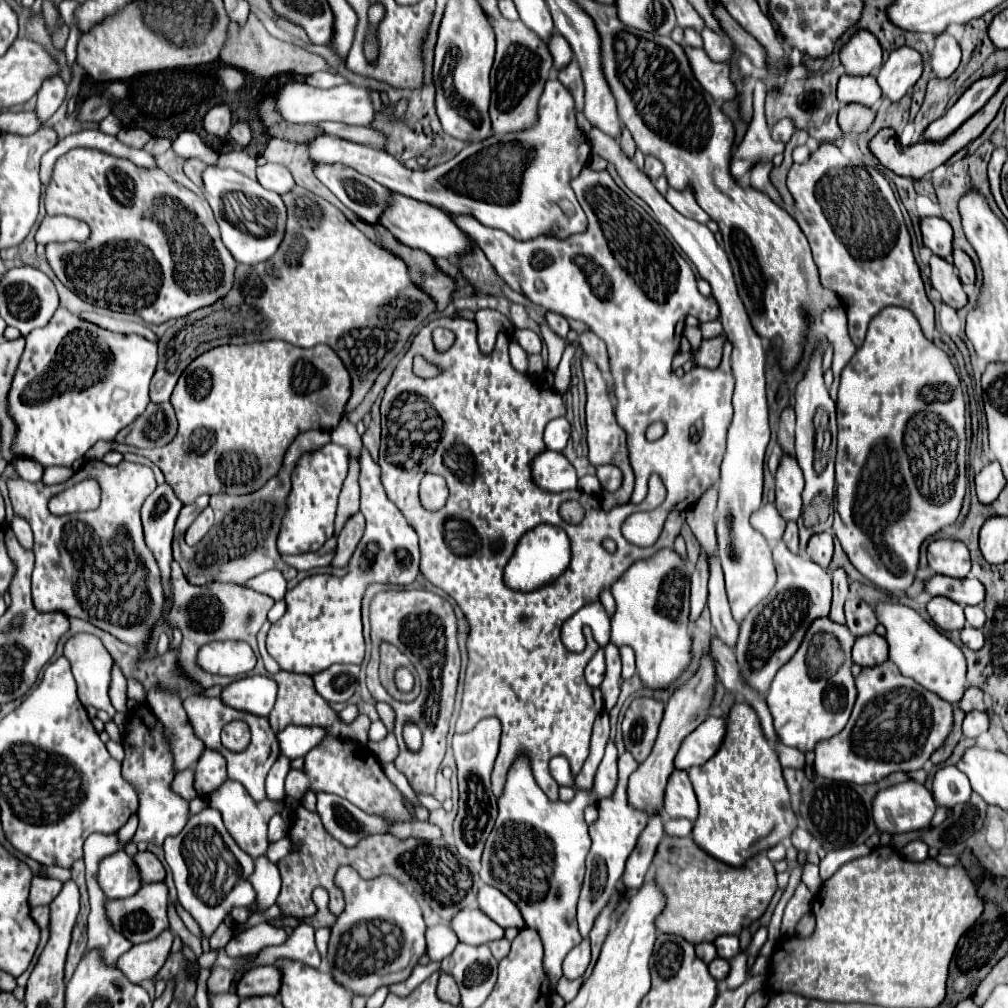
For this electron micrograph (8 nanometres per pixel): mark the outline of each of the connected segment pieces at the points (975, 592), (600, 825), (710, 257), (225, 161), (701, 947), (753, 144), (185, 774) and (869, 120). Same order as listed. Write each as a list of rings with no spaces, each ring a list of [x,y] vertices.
[[[933,575],[925,585],[925,591],[931,595],[943,595],[961,607],[967,605],[983,605],[985,603],[985,587],[975,577],[953,579],[945,575]]]
[[[625,751],[619,757],[619,783],[615,787],[615,793],[599,801],[599,819],[593,825],[589,825],[589,835],[591,835],[593,845],[587,855],[587,873],[585,873],[585,881],[583,881],[583,889],[581,889],[581,897],[577,905],[577,921],[579,921],[579,931],[583,937],[587,937],[587,933],[591,931],[595,923],[595,917],[601,913],[611,893],[615,891],[623,875],[625,861],[633,853],[637,839],[649,821],[649,815],[633,811],[627,805],[627,779],[637,767],[639,763],[633,759],[633,755],[629,755],[629,751]]]
[[[593,127],[587,133],[587,143],[591,147],[591,153],[611,163],[617,175],[627,185],[627,189],[631,189],[637,197],[641,197],[653,209],[655,219],[673,235],[677,245],[697,267],[701,279],[705,279],[711,285],[713,299],[717,301],[719,311],[721,311],[719,321],[723,325],[723,331],[729,343],[733,345],[731,361],[733,361],[733,377],[737,381],[735,395],[733,395],[735,415],[727,433],[727,453],[721,463],[715,527],[717,527],[717,541],[719,541],[717,557],[725,573],[725,587],[727,587],[731,613],[733,613],[733,619],[741,623],[741,619],[745,619],[745,615],[775,585],[775,565],[771,559],[771,549],[765,537],[749,525],[749,515],[761,507],[761,499],[763,499],[763,459],[765,459],[765,449],[771,435],[769,423],[767,423],[767,397],[765,397],[765,347],[757,331],[753,331],[753,325],[749,325],[749,315],[745,311],[745,305],[741,303],[741,297],[737,295],[737,285],[735,285],[725,249],[717,245],[707,225],[701,225],[695,219],[689,219],[685,215],[679,215],[679,211],[673,209],[669,201],[655,189],[655,185],[637,167],[637,163],[625,157],[617,139],[613,139],[611,135],[603,135],[601,129]]]
[[[229,151],[229,153],[221,155],[221,157],[219,157],[219,165],[221,165],[221,167],[237,169],[237,171],[245,173],[247,177],[255,179],[255,167],[257,167],[257,163],[255,163],[253,157],[249,157],[249,155],[243,153],[243,151]]]
[[[699,943],[695,949],[697,949],[697,957],[701,957],[705,963],[711,963],[717,957],[717,949],[713,947],[713,943]]]
[[[757,79],[757,83],[755,83],[753,97],[755,97],[755,101],[753,101],[753,107],[755,107],[753,121],[751,121],[747,133],[745,133],[743,143],[731,155],[731,175],[733,175],[735,181],[745,177],[757,161],[773,159],[777,153],[783,153],[783,149],[785,149],[783,143],[771,139],[771,131],[765,123],[763,103],[765,103],[765,97],[767,97],[767,85],[761,79]]]
[[[185,769],[185,771],[179,771],[177,777],[175,777],[175,781],[173,781],[173,789],[175,789],[181,797],[185,797],[187,801],[197,797],[197,789],[193,787],[193,779],[195,779],[193,769]]]
[[[861,103],[843,105],[839,109],[839,127],[843,131],[867,131],[875,121],[875,111],[871,107],[861,107]]]

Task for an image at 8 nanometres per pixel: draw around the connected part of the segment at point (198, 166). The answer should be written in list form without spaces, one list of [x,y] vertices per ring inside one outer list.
[[[187,159],[185,161],[185,175],[197,185],[197,187],[203,187],[203,179],[201,179],[201,173],[205,171],[205,163],[203,161],[197,161],[197,159]]]

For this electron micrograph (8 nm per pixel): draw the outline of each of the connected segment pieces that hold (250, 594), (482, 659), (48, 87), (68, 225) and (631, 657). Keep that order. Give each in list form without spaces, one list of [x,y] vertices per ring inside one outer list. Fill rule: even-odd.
[[[179,563],[171,565],[171,581],[173,581],[173,589],[175,589],[175,603],[173,603],[173,613],[169,615],[169,623],[173,627],[179,627],[183,631],[183,643],[181,643],[181,653],[179,653],[179,661],[183,665],[183,669],[187,673],[191,673],[193,669],[199,669],[197,675],[189,675],[191,679],[199,681],[203,689],[209,689],[213,685],[229,685],[233,683],[237,677],[223,677],[223,675],[209,675],[207,671],[201,671],[199,663],[197,663],[197,651],[211,641],[225,641],[225,639],[239,639],[245,641],[253,647],[255,655],[259,655],[257,649],[257,631],[261,629],[261,625],[267,619],[269,613],[269,595],[257,593],[245,585],[239,583],[207,583],[205,587],[197,587],[191,585]]]
[[[439,317],[439,319],[431,321],[429,325],[425,325],[425,327],[415,335],[415,339],[413,339],[411,349],[407,351],[407,355],[399,361],[399,365],[397,365],[397,369],[395,369],[395,373],[393,373],[393,377],[391,377],[391,381],[389,381],[389,385],[387,385],[387,389],[385,389],[383,401],[381,401],[383,435],[381,435],[379,465],[381,465],[381,481],[383,481],[383,487],[385,487],[387,497],[399,507],[399,511],[403,513],[403,517],[407,519],[407,523],[417,531],[417,535],[419,535],[419,539],[421,539],[421,573],[425,575],[427,581],[431,581],[435,587],[441,587],[447,595],[451,595],[451,597],[457,601],[457,605],[461,607],[461,611],[465,613],[465,617],[467,617],[467,621],[469,621],[469,625],[471,625],[469,639],[467,639],[469,665],[467,665],[467,675],[465,675],[463,705],[461,705],[461,713],[459,713],[459,719],[457,719],[457,733],[469,731],[469,729],[475,726],[476,721],[481,721],[483,717],[491,717],[491,715],[499,717],[499,719],[501,719],[501,725],[503,725],[503,735],[501,735],[499,757],[497,757],[497,761],[495,761],[495,769],[493,769],[493,775],[491,775],[493,793],[495,793],[497,797],[501,795],[503,785],[505,785],[505,777],[507,777],[507,771],[509,771],[513,759],[515,759],[519,753],[525,753],[525,755],[531,759],[533,775],[535,775],[539,787],[545,791],[545,795],[547,795],[551,801],[557,801],[557,799],[559,799],[559,785],[557,785],[557,781],[549,775],[549,761],[551,761],[555,755],[567,757],[569,763],[571,763],[571,771],[575,771],[575,777],[577,777],[579,771],[581,771],[581,767],[583,767],[583,763],[585,763],[585,759],[589,757],[589,747],[591,747],[591,737],[589,737],[589,735],[593,733],[593,723],[595,723],[595,719],[597,719],[604,710],[603,697],[600,689],[592,688],[587,685],[587,683],[585,683],[585,677],[583,677],[585,665],[587,665],[589,659],[597,653],[597,647],[599,647],[599,645],[595,643],[593,635],[591,635],[591,629],[589,629],[589,627],[583,629],[585,639],[587,639],[585,651],[583,651],[583,653],[571,653],[571,651],[567,651],[567,649],[563,647],[563,643],[561,643],[561,625],[563,625],[563,621],[567,621],[571,615],[575,615],[581,607],[585,607],[585,605],[589,605],[589,603],[593,603],[593,601],[599,601],[601,591],[603,591],[603,589],[611,589],[611,585],[613,585],[613,583],[615,583],[615,581],[617,581],[617,579],[619,579],[619,577],[635,563],[635,561],[639,561],[639,559],[649,559],[651,555],[655,555],[655,553],[661,551],[661,549],[673,549],[673,543],[675,543],[677,535],[681,533],[681,525],[685,523],[685,519],[681,517],[679,511],[671,511],[669,517],[667,517],[667,521],[665,521],[665,527],[663,527],[663,537],[661,537],[661,541],[657,541],[653,547],[645,547],[645,549],[643,549],[643,547],[637,547],[637,545],[625,541],[625,537],[621,535],[621,525],[623,525],[623,521],[625,521],[631,513],[637,513],[637,511],[651,511],[651,509],[659,507],[659,505],[665,501],[667,491],[665,491],[665,485],[661,483],[661,479],[659,479],[657,475],[651,475],[651,479],[649,479],[649,493],[647,493],[647,499],[643,499],[639,505],[635,505],[635,503],[617,505],[617,507],[613,507],[611,511],[605,511],[605,509],[601,507],[601,499],[597,499],[597,495],[587,495],[587,493],[583,493],[581,489],[563,491],[563,493],[541,491],[541,487],[537,487],[537,485],[533,483],[533,475],[531,475],[531,471],[529,471],[529,463],[533,463],[533,459],[539,455],[539,451],[545,451],[545,449],[547,449],[545,443],[543,443],[543,429],[545,429],[545,425],[547,425],[551,419],[565,417],[567,409],[565,409],[565,401],[563,401],[561,393],[547,391],[535,377],[531,377],[531,375],[527,375],[527,373],[519,373],[517,369],[513,369],[508,347],[509,335],[507,335],[507,333],[499,333],[495,351],[493,351],[491,355],[483,355],[483,353],[479,351],[479,347],[477,347],[477,325],[475,325],[475,321],[469,321],[469,319],[463,319],[463,317]],[[437,327],[443,327],[443,329],[449,329],[449,331],[455,333],[455,343],[453,343],[453,347],[447,349],[447,351],[443,351],[443,353],[439,353],[439,351],[435,349],[433,341],[431,341],[431,333],[433,333],[433,329],[437,329]],[[415,355],[427,357],[431,363],[443,367],[445,371],[443,371],[441,375],[437,375],[437,377],[431,377],[431,379],[421,379],[421,377],[417,377],[417,375],[413,373],[413,357],[415,357]],[[425,473],[437,473],[437,475],[445,477],[445,481],[447,481],[447,485],[449,485],[449,491],[451,491],[451,493],[449,493],[447,505],[445,505],[441,511],[437,511],[437,513],[429,513],[427,517],[425,517],[425,509],[419,505],[419,495],[417,495],[417,491],[419,491],[419,481],[421,481],[421,477],[423,477]],[[567,499],[577,499],[577,501],[583,505],[583,509],[585,509],[585,517],[583,517],[583,521],[581,521],[579,525],[569,525],[569,523],[565,523],[565,521],[559,517],[559,505],[561,505],[563,501],[567,501]],[[539,523],[551,523],[551,525],[557,525],[557,527],[561,525],[561,527],[565,529],[565,533],[569,535],[569,541],[571,541],[573,563],[569,563],[569,569],[563,571],[563,575],[561,575],[561,579],[559,579],[559,585],[555,585],[555,587],[541,587],[541,589],[529,591],[529,593],[525,593],[525,591],[511,591],[511,589],[505,585],[505,581],[503,581],[503,569],[505,569],[507,561],[511,559],[513,547],[515,547],[515,543],[519,541],[519,537],[521,537],[527,529],[533,529],[533,527],[539,525]],[[605,537],[611,537],[611,539],[617,543],[617,551],[615,551],[613,555],[607,553],[607,551],[601,547],[601,541],[603,541]]]
[[[51,77],[43,83],[43,87],[37,93],[37,109],[35,113],[39,115],[41,121],[47,121],[67,99],[67,85],[61,77]]]
[[[45,217],[37,229],[35,241],[41,245],[47,243],[65,243],[65,241],[77,241],[85,243],[89,239],[91,231],[89,225],[83,221],[77,221],[73,217]]]
[[[627,645],[619,647],[619,653],[621,653],[621,661],[623,661],[623,679],[631,679],[635,673],[635,653]]]

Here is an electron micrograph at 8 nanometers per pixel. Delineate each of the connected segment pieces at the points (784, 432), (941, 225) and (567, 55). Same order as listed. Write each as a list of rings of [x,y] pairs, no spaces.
[[[785,407],[781,413],[781,423],[779,423],[779,445],[783,451],[793,455],[793,441],[795,441],[795,413],[793,407]]]
[[[925,217],[921,219],[923,243],[941,259],[953,261],[953,229],[941,217]]]
[[[557,31],[549,39],[549,51],[551,51],[553,61],[555,61],[555,71],[563,69],[573,59],[573,51],[571,51],[567,39],[563,39]]]

